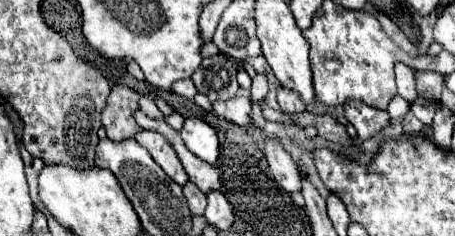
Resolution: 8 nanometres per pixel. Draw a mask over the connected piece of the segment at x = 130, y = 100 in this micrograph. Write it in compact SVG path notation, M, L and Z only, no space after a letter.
M115 85L109 95L109 103L103 109L103 127L107 131L107 139L125 141L133 139L141 127L135 123L133 113L139 109L137 91L125 85Z

